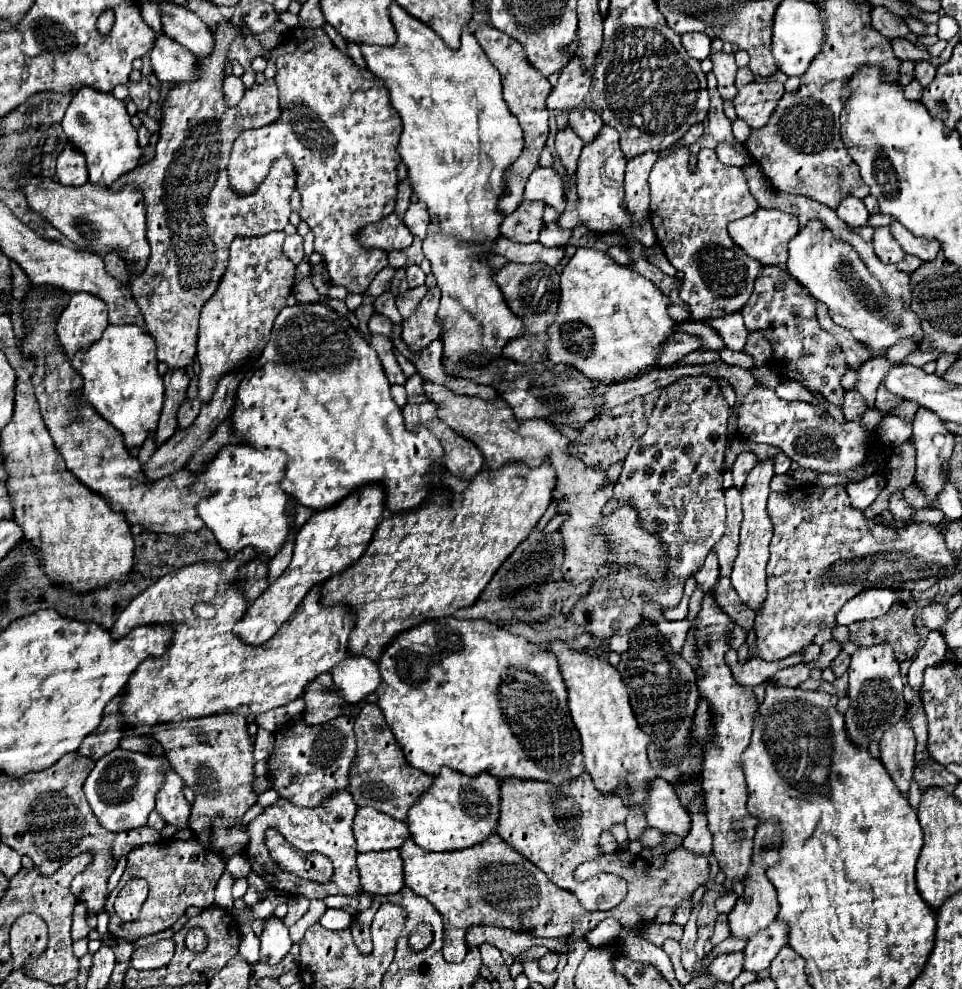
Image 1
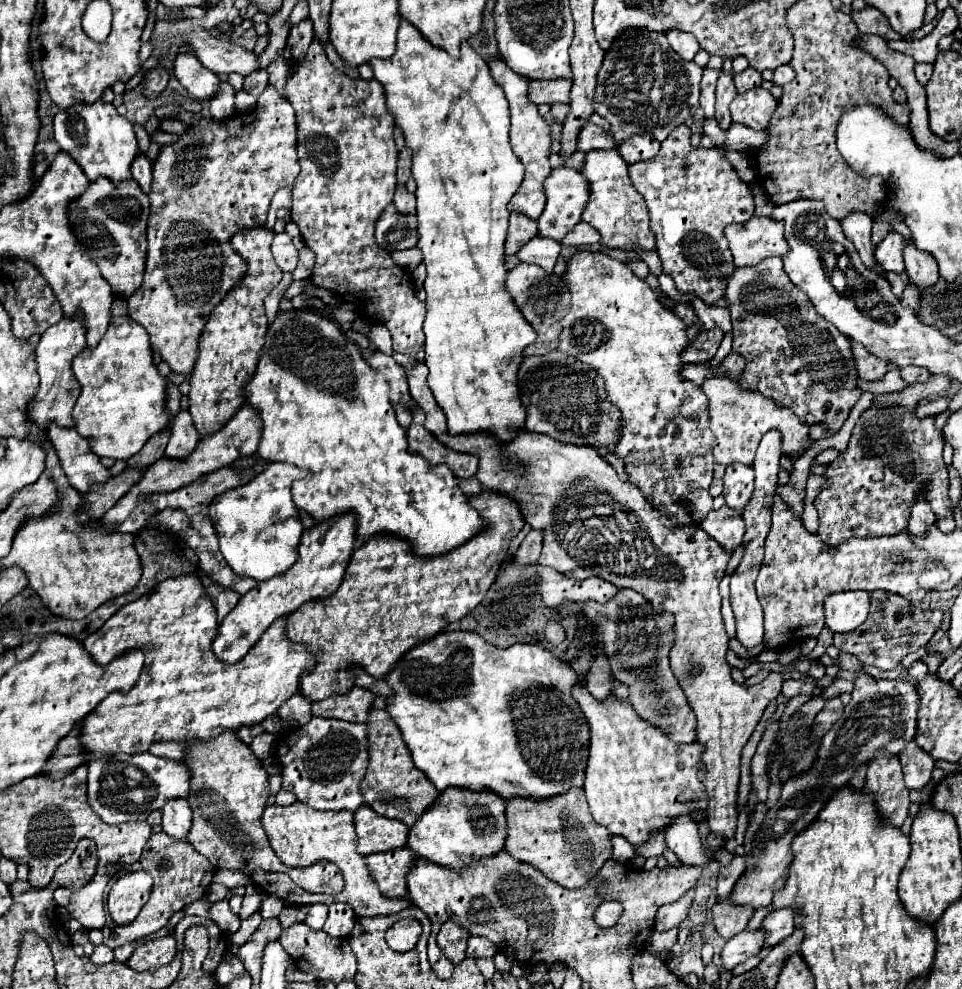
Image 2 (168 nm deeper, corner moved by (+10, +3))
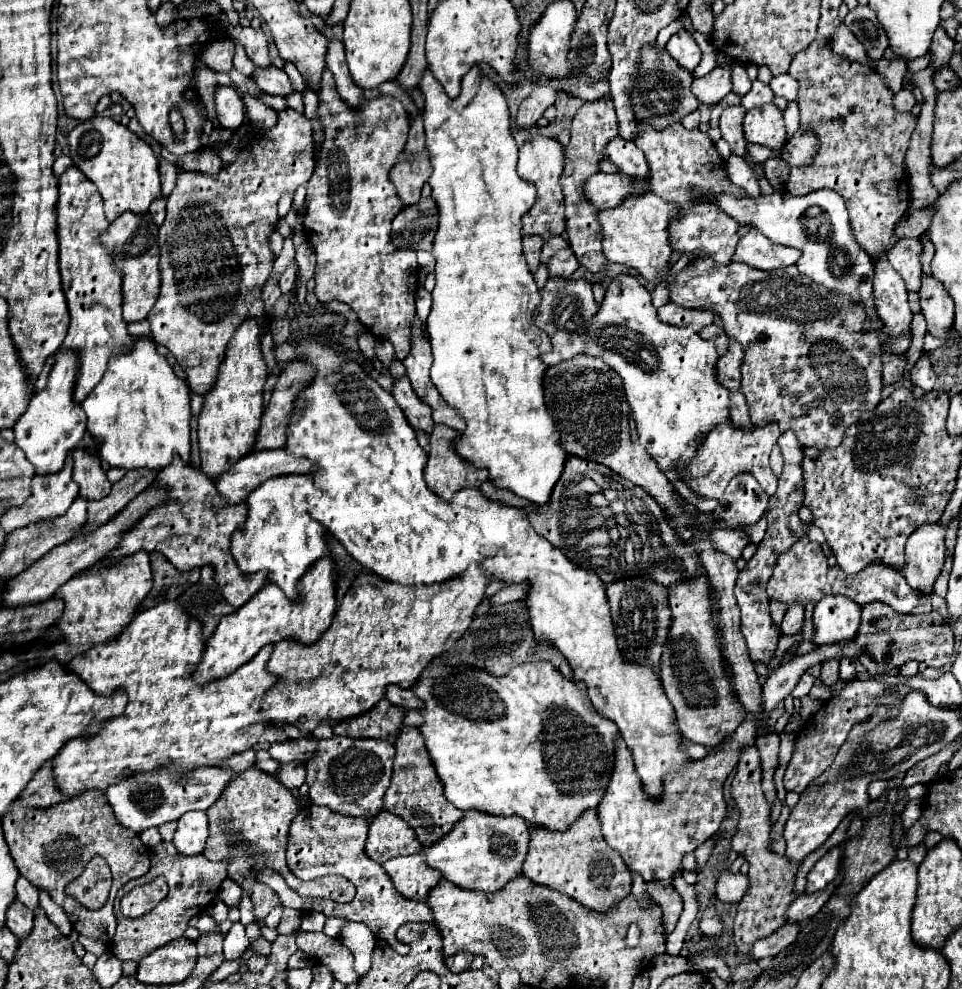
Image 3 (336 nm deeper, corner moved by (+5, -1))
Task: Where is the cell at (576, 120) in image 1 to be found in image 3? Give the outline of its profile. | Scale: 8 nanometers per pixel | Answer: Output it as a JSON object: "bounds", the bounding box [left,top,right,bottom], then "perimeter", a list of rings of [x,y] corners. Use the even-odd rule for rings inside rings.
{"bounds":[603,137,649,177],"perimeter":[[[613,137],[605,145],[603,155],[607,161],[615,163],[621,173],[627,173],[631,177],[647,177],[649,175],[643,151],[635,143],[625,141],[623,137]]]}

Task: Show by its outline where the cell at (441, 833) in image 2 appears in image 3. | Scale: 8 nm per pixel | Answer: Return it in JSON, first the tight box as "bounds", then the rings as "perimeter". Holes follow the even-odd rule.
{"bounds":[419,811,529,893],"perimeter":[[[465,811],[463,819],[439,841],[423,847],[419,853],[425,861],[443,873],[443,877],[463,889],[493,893],[521,873],[529,849],[529,825],[521,817],[495,817],[491,813]]]}

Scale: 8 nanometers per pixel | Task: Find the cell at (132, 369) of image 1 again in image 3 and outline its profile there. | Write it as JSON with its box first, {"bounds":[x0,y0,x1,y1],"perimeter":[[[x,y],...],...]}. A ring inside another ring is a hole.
{"bounds":[81,337,189,469],"perimeter":[[[133,337],[131,347],[111,357],[101,383],[81,401],[81,409],[87,415],[87,433],[99,441],[99,459],[107,461],[111,467],[163,469],[171,463],[175,453],[181,455],[183,461],[189,461],[189,387],[173,373],[167,359],[157,353],[157,345],[149,337]]]}

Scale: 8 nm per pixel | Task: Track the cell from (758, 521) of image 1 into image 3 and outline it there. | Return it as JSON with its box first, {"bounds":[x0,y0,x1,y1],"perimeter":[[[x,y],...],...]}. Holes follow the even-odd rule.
{"bounds":[735,431,805,663],"perimeter":[[[789,431],[781,433],[777,445],[781,447],[785,467],[783,467],[783,473],[779,477],[779,487],[777,487],[775,495],[769,497],[769,503],[767,503],[767,507],[769,507],[765,511],[767,533],[765,533],[765,539],[758,544],[753,559],[747,561],[747,567],[743,571],[739,571],[737,585],[735,585],[737,605],[741,609],[741,633],[743,633],[745,641],[747,641],[747,649],[749,649],[751,659],[753,661],[763,661],[763,663],[767,663],[773,657],[777,641],[779,641],[777,631],[775,631],[773,621],[771,621],[771,615],[769,615],[769,599],[767,599],[767,593],[765,593],[765,585],[767,585],[767,581],[769,581],[769,577],[773,573],[773,565],[775,565],[777,555],[787,551],[801,535],[805,535],[803,521],[797,515],[797,511],[799,511],[799,507],[803,503],[803,477],[801,477],[803,447],[795,439],[795,435],[789,433]]]}

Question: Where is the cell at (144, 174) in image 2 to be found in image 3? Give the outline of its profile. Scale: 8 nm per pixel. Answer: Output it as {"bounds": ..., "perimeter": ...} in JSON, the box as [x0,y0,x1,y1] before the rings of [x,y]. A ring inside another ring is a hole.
{"bounds":[149,197,165,225],"perimeter":[[[165,197],[155,199],[155,201],[151,203],[149,213],[153,215],[153,221],[155,221],[157,225],[161,225],[161,223],[163,223],[163,219],[165,219]]]}

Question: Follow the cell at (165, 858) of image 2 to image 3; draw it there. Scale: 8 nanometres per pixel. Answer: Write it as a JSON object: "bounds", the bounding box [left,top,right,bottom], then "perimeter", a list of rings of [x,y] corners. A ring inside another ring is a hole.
{"bounds":[111,841,227,963],"perimeter":[[[161,841],[155,847],[155,857],[151,859],[151,869],[153,875],[163,875],[169,883],[169,893],[167,897],[147,915],[137,917],[137,919],[127,919],[121,915],[121,921],[117,919],[117,931],[111,941],[111,953],[119,957],[121,961],[135,961],[139,963],[147,953],[155,951],[157,947],[163,947],[165,943],[179,939],[183,931],[187,929],[187,923],[193,915],[199,915],[217,895],[217,889],[221,881],[227,877],[227,863],[213,863],[203,855],[197,857],[183,857],[177,853],[173,843]]]}

